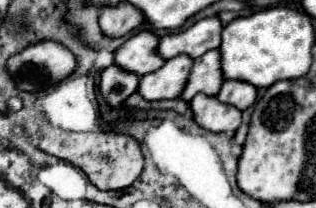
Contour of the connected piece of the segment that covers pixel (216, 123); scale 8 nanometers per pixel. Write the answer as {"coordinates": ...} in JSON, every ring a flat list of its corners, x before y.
{"coordinates":[[197,94,191,100,191,112,201,128,215,134,221,132,225,136,233,136,241,124,241,112,235,106,221,104,215,96]]}

